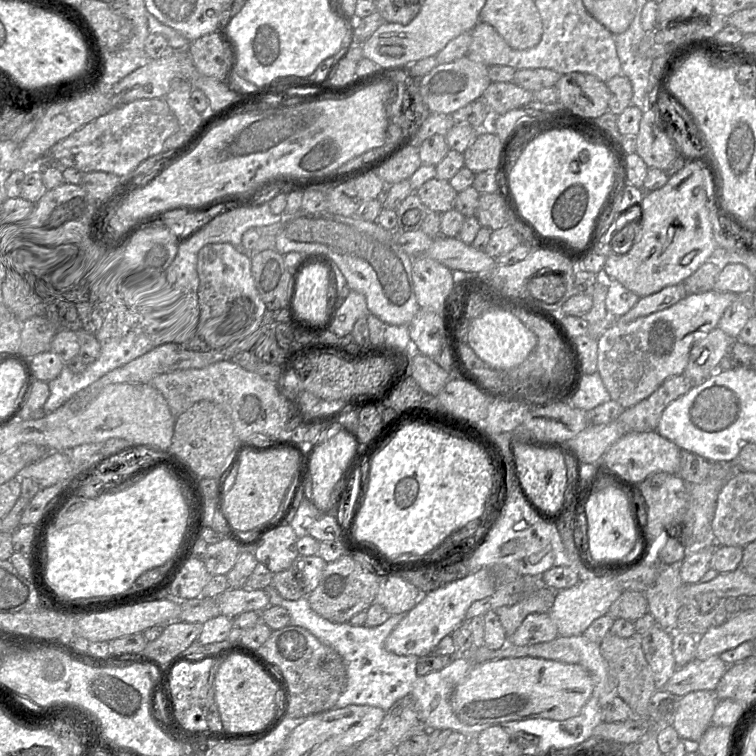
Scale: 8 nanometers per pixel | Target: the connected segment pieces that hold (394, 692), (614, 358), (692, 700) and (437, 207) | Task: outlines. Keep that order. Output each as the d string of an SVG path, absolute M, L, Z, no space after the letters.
M272 583L264 589L269 595L270 605L285 608L290 615L290 625L302 627L311 632L320 642L332 647L342 657L346 666L346 688L333 708L343 708L351 704L370 705L389 710L402 697L409 695L417 680L416 655L397 655L385 648L385 640L405 617L407 612L390 617L381 625L368 627L352 626L349 622L335 623L317 614L307 597L298 600L283 598Z
M710 290L688 294L684 299L666 309L639 317L629 323L612 319L612 323L597 339L597 372L610 393L611 399L624 408L633 407L649 397L667 378L683 374L694 343L718 326L725 310L739 297L740 295L732 292Z
M699 690L680 698L672 726L680 739L698 742L712 724L717 698L714 691Z
M430 179L415 193L429 211L445 213L451 209L455 209L455 200L458 192L447 180Z

